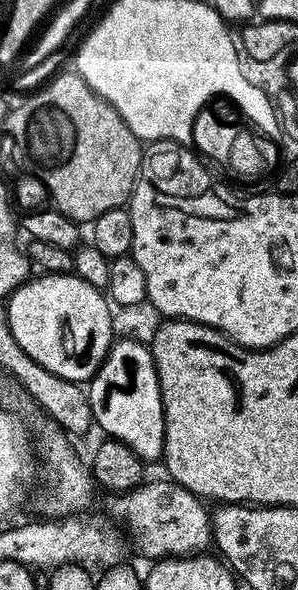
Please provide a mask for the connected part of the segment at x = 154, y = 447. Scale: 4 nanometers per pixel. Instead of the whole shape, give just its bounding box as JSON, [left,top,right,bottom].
[88,338,164,462]

